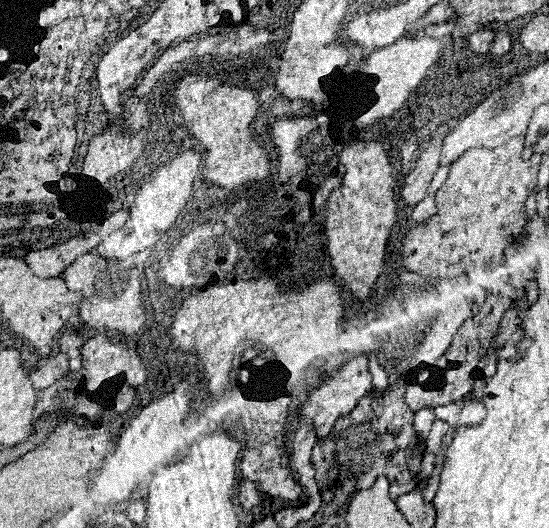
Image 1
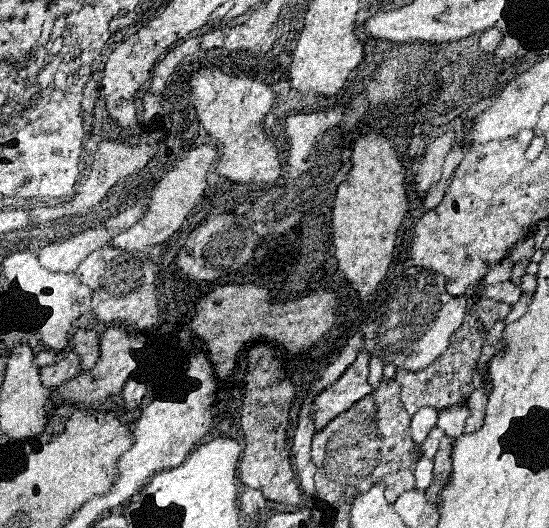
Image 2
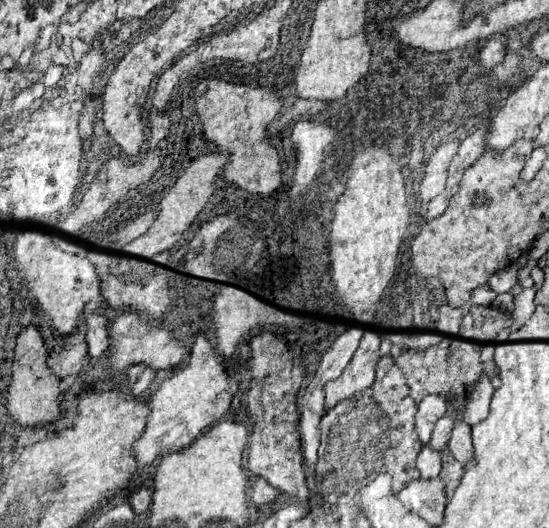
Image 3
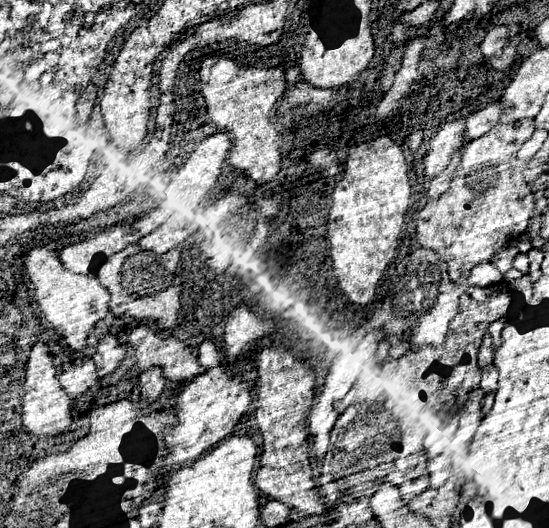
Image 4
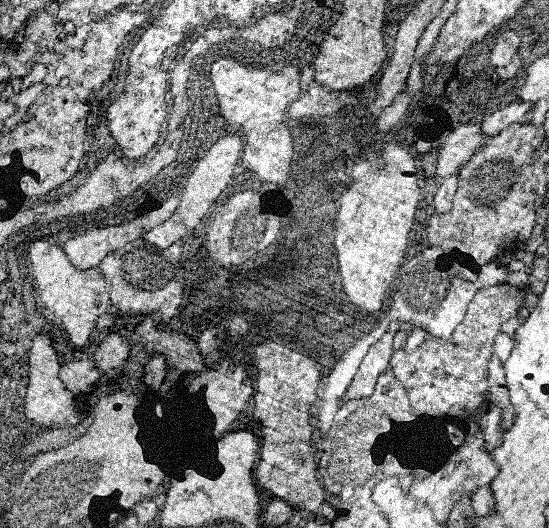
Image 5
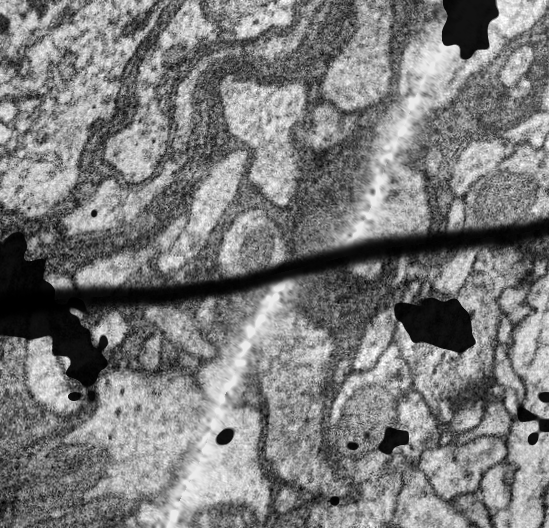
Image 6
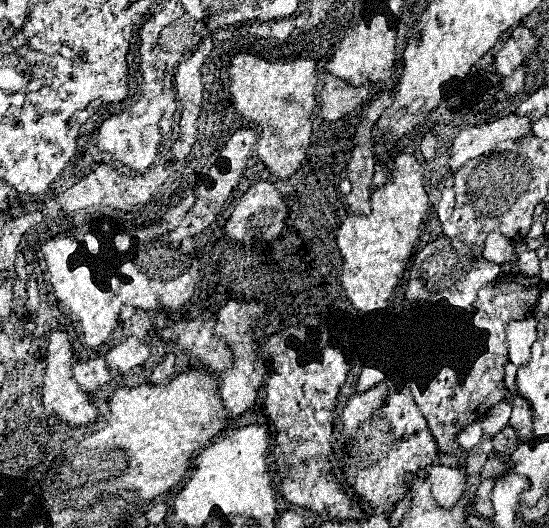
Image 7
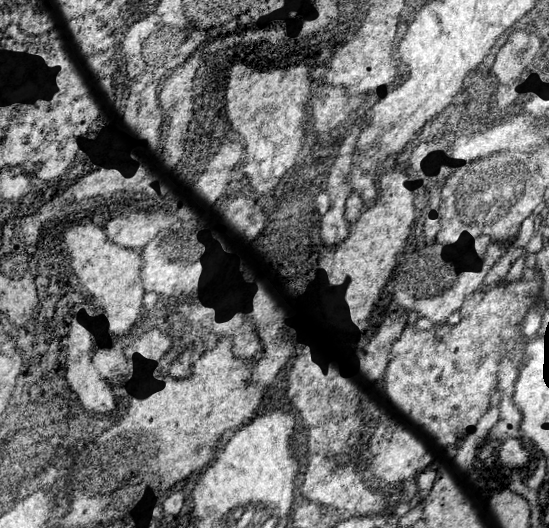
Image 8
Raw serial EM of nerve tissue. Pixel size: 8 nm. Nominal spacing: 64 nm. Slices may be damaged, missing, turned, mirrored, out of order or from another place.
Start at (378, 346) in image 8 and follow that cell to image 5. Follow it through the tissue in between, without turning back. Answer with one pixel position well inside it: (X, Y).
(376, 361)

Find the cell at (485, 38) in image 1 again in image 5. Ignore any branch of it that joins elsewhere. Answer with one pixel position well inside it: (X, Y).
(509, 41)

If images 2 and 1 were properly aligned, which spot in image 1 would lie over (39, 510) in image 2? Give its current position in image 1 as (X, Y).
(34, 514)

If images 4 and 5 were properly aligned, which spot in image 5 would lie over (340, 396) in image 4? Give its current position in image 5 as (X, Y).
(334, 393)

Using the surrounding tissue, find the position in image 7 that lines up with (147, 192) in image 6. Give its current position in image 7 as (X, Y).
(148, 174)

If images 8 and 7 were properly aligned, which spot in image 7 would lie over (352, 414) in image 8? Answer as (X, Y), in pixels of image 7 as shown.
(336, 426)

